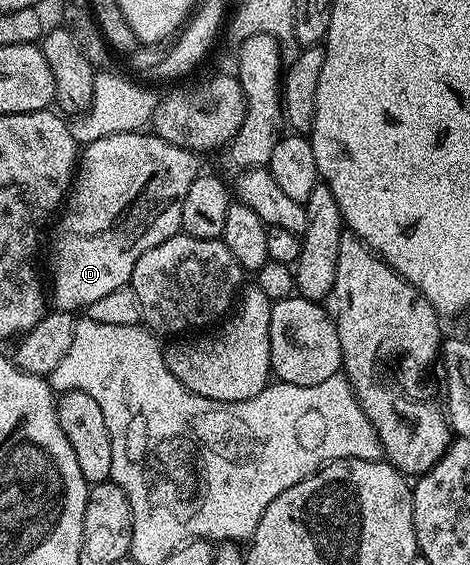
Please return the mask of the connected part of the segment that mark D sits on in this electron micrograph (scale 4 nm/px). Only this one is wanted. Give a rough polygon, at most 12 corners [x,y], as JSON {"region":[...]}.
{"region":[[88,143],[49,242],[51,302],[128,287],[181,230],[198,151]]}

